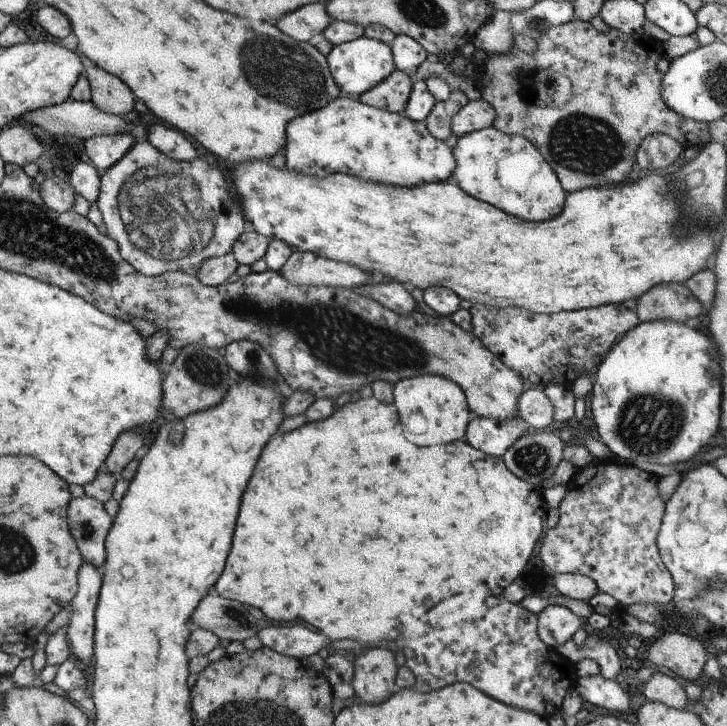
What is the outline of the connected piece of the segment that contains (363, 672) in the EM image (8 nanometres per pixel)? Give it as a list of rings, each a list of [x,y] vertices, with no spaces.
[[[388,648],[366,649],[353,665],[355,671],[350,684],[355,690],[355,696],[362,698],[364,702],[380,704],[399,691],[398,667],[394,654]]]

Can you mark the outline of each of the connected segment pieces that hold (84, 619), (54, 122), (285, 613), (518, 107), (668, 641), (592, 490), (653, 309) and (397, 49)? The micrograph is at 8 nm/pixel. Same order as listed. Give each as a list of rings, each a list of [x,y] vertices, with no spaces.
[[[84,561],[79,573],[79,594],[72,602],[69,624],[65,627],[67,640],[72,649],[72,657],[78,657],[88,666],[95,654],[94,612],[99,604],[102,574],[91,562]]]
[[[72,98],[59,105],[27,113],[21,118],[32,125],[44,128],[46,132],[50,132],[50,134],[54,134],[58,138],[65,136],[70,142],[72,140],[84,140],[84,138],[87,139],[94,135],[113,135],[116,133],[130,133],[131,137],[135,138],[135,142],[141,142],[146,140],[147,130],[149,129],[147,125],[128,123],[121,116],[102,112],[91,100],[80,102]]]
[[[369,392],[363,393],[354,402],[348,401],[333,411],[326,420],[310,422],[310,424],[306,422],[296,430],[276,435],[276,438],[271,438],[263,452],[264,458],[261,454],[260,466],[256,466],[256,474],[252,474],[248,488],[242,494],[234,542],[226,560],[226,568],[218,578],[218,582],[215,582],[214,592],[238,600],[242,604],[254,606],[262,610],[272,622],[285,624],[294,622],[294,619],[298,620],[294,618],[294,600],[310,598],[304,600],[306,610],[312,610],[312,618],[314,622],[318,622],[316,628],[322,630],[332,641],[356,640],[370,645],[384,640],[394,640],[400,634],[400,628],[412,622],[414,618],[420,618],[420,614],[424,614],[428,606],[436,606],[436,602],[444,598],[452,598],[454,594],[460,594],[460,590],[464,592],[464,590],[476,590],[476,586],[486,586],[490,594],[502,595],[504,588],[515,582],[528,564],[534,546],[545,529],[547,510],[542,489],[537,489],[514,476],[505,465],[503,457],[484,454],[468,444],[465,439],[444,446],[420,448],[404,438],[394,403],[384,404]]]
[[[573,19],[569,23],[550,27],[550,30],[547,31],[544,30],[536,39],[536,42],[537,47],[532,54],[522,52],[517,47],[513,47],[507,55],[488,57],[489,59],[484,64],[484,72],[476,73],[473,81],[475,87],[481,92],[481,98],[487,100],[495,108],[496,118],[494,119],[493,126],[506,134],[520,135],[527,138],[552,167],[566,194],[581,191],[588,187],[624,182],[628,174],[635,168],[637,162],[635,154],[640,143],[647,136],[664,133],[685,147],[699,146],[711,141],[709,123],[701,123],[682,117],[681,114],[674,112],[665,105],[661,97],[661,80],[663,74],[656,67],[658,61],[665,56],[664,50],[662,45],[656,45],[643,34],[627,35],[618,29],[612,28],[610,32],[598,32],[596,28],[592,27],[590,22]]]
[[[676,631],[667,632],[648,644],[642,663],[664,666],[687,683],[698,680],[709,654],[696,638]]]
[[[596,459],[583,469],[579,469],[576,476],[574,476],[572,481],[568,484],[570,487],[570,491],[567,493],[568,496],[564,497],[564,500],[562,500],[558,508],[560,512],[558,524],[553,528],[546,529],[546,536],[542,539],[542,546],[540,546],[540,558],[542,559],[542,562],[553,573],[578,573],[592,578],[592,580],[596,582],[600,593],[606,592],[606,594],[610,594],[612,598],[616,598],[619,608],[629,607],[630,605],[637,605],[640,603],[655,605],[668,604],[668,602],[674,598],[674,585],[672,575],[668,572],[666,565],[660,558],[657,545],[657,536],[665,513],[665,500],[659,496],[659,480],[660,477],[638,469],[635,464],[620,464],[620,460],[599,461]]]
[[[684,283],[657,284],[636,300],[636,314],[642,323],[660,319],[684,323],[702,312],[702,304]]]
[[[395,35],[390,45],[397,70],[406,72],[411,76],[412,80],[415,80],[417,78],[417,68],[426,60],[427,50],[408,35]]]

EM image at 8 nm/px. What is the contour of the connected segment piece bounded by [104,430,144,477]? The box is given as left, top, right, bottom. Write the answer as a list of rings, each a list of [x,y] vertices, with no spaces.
[[[126,430],[118,436],[110,454],[104,462],[105,468],[119,477],[122,469],[136,456],[136,452],[144,446],[144,440],[138,432]]]

